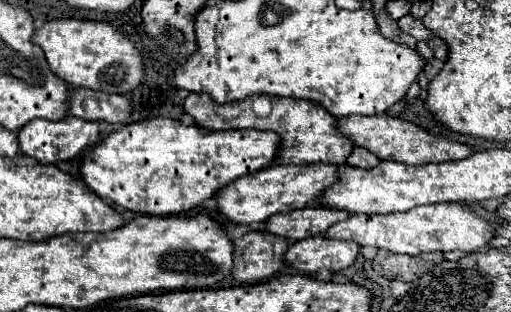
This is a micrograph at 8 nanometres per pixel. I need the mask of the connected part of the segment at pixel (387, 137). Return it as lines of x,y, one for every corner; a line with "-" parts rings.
347,116
339,118
339,128
345,136
353,138
355,146
365,146
373,154
377,154
381,160
395,160
403,164
429,164
429,162
449,162
449,160
461,160
469,158
475,148
447,140
443,134
431,134
429,130
401,120
401,118
391,118
391,116

